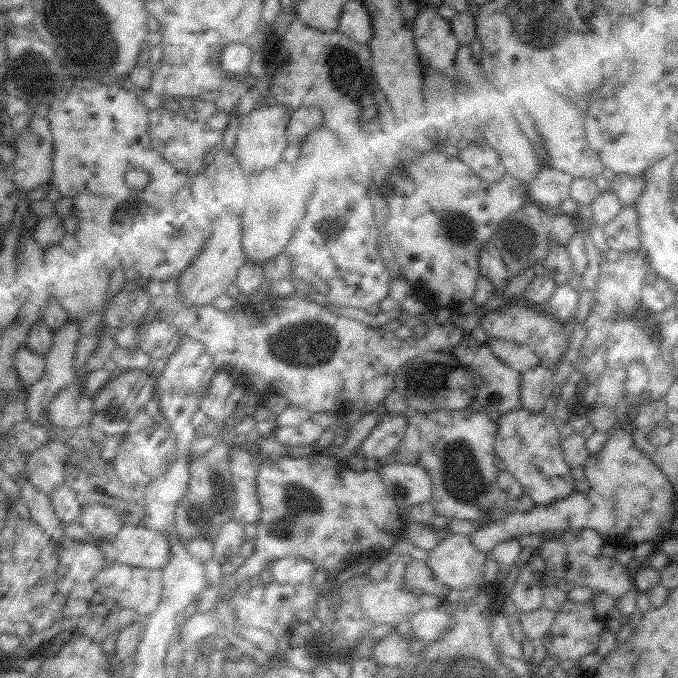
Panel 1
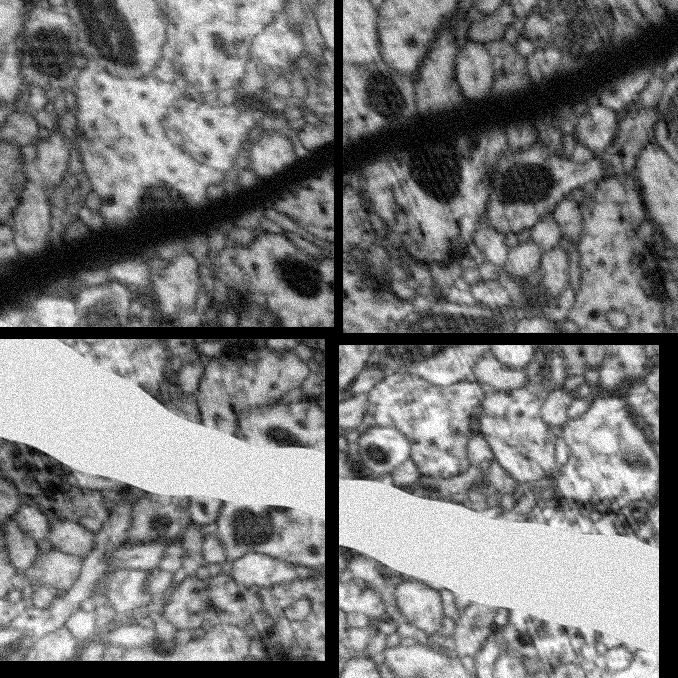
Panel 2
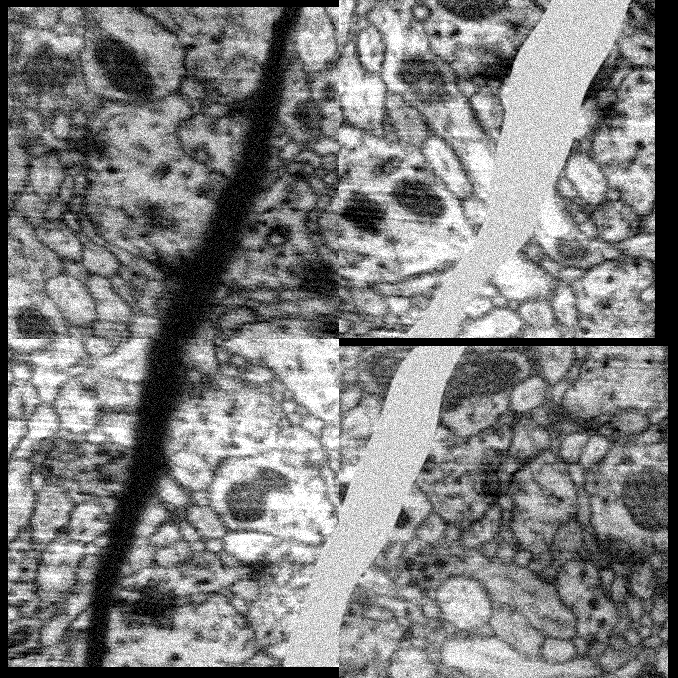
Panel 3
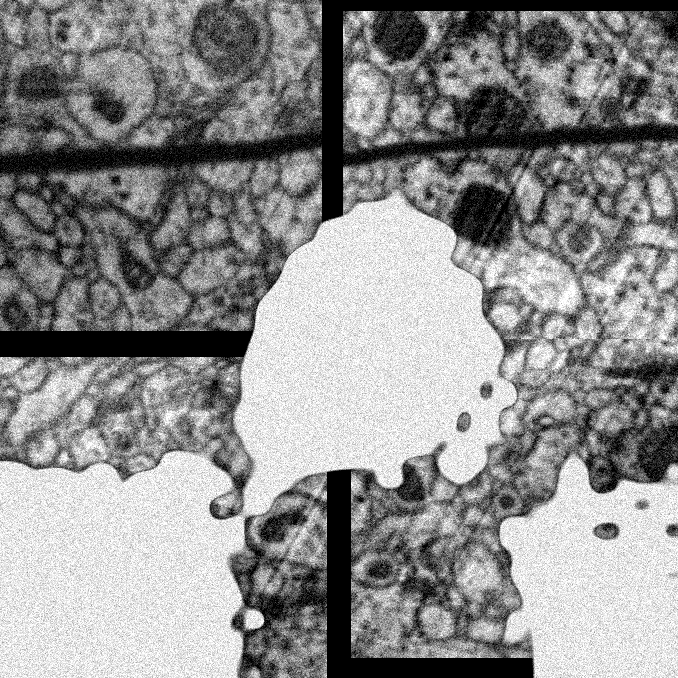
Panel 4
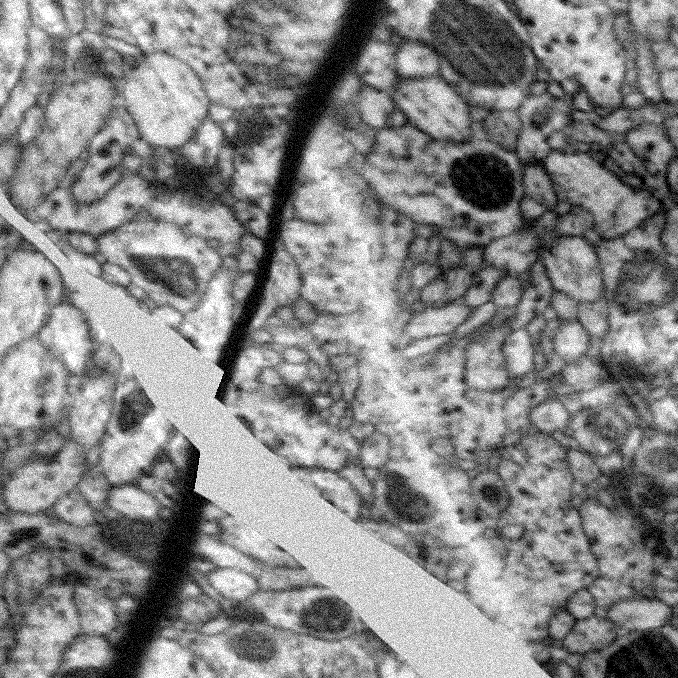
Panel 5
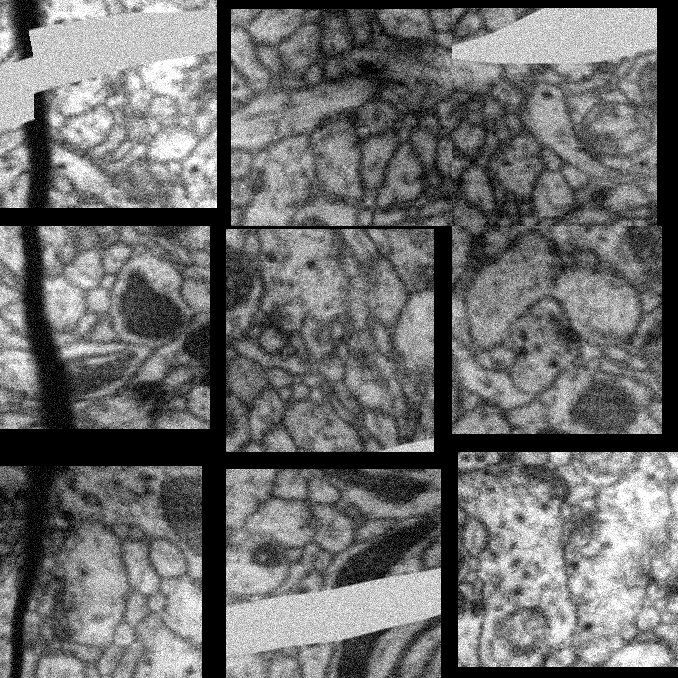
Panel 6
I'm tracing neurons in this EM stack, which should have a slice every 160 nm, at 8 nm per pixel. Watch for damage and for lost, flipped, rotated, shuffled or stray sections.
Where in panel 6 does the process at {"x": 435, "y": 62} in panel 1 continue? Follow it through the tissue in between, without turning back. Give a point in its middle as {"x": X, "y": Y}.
{"x": 170, "y": 561}

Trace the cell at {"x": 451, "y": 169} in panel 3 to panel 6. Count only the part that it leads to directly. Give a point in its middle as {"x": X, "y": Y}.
{"x": 499, "y": 13}

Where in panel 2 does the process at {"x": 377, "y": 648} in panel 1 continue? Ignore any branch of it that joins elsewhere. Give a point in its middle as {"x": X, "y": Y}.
{"x": 362, "y": 677}

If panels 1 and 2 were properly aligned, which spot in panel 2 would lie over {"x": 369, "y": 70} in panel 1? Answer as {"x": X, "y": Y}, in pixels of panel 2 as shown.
{"x": 404, "y": 86}

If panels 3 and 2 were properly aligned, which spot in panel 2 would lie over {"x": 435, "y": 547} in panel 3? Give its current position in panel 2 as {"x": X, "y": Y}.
{"x": 417, "y": 488}

